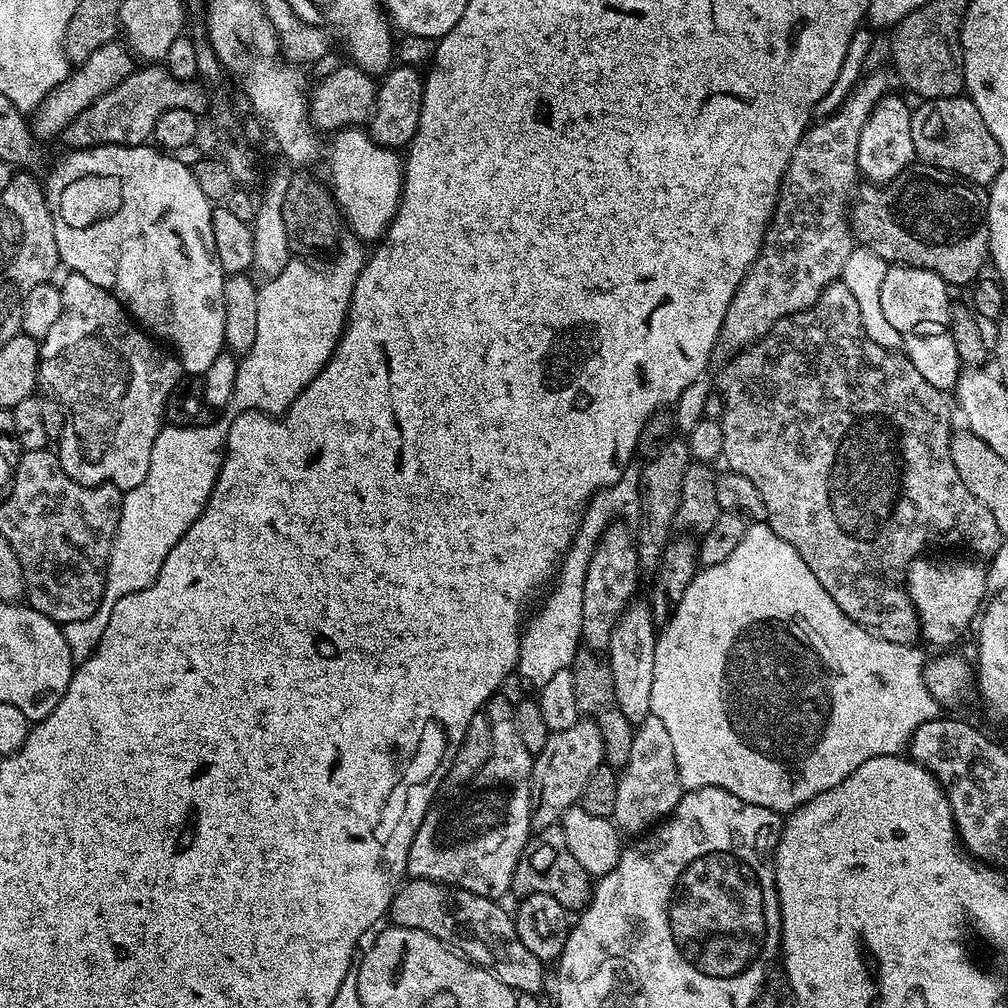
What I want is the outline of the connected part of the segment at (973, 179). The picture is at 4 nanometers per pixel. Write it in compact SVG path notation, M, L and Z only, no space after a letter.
M961 94L950 98L924 100L917 104L920 105L912 108L910 118L910 134L914 138L917 161L942 168L945 172L953 173L973 186L987 186L994 182L994 178L998 178L998 174L1006 167L1006 162L1002 158L1002 150L998 142L994 142L994 134L986 130L986 122L982 122L982 114L978 114L978 106L974 106L971 98Z

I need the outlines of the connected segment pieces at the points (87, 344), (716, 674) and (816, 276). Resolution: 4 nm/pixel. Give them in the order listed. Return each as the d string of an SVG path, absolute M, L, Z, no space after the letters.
M68 272L65 277L64 284L59 285L62 314L39 341L38 369L39 383L48 391L45 393L64 409L64 429L58 441L60 465L79 484L113 484L121 490L137 488L146 478L146 470L150 470L150 450L165 419L166 402L177 391L176 383L182 377L180 362L137 325L112 293L94 286L90 278L82 278L77 272Z
M749 523L744 543L734 549L734 554L724 562L718 562L709 568L701 567L690 586L686 586L686 594L682 594L682 602L678 602L676 611L666 625L668 636L656 637L656 681L652 691L651 715L657 716L670 733L670 743L674 746L674 762L678 762L678 778L684 790L693 788L721 788L754 806L766 806L771 812L787 814L800 808L807 800L838 786L862 762L879 756L895 756L907 749L914 730L927 720L935 720L941 715L942 705L934 699L930 690L926 690L924 669L926 656L916 648L907 648L896 640L883 640L875 636L863 624L854 622L826 594L822 582L814 578L810 566L802 562L798 550L790 546L767 523Z
M876 72L873 76L865 75L860 83L853 88L852 93L842 102L840 108L835 109L825 118L821 124L813 123L811 127L804 133L804 137L798 142L798 146L794 150L794 154L790 158L790 162L786 166L786 174L784 182L780 185L780 197L776 199L776 208L772 212L772 220L768 224L768 229L764 235L764 241L760 247L758 258L753 262L752 268L744 276L744 281L738 286L738 290L734 294L734 298L730 302L730 306L726 310L726 318L720 327L720 333L716 339L716 345L712 347L712 360L718 362L727 362L736 355L737 352L743 352L745 348L749 348L755 344L757 340L762 339L769 330L775 326L782 318L793 316L799 312L806 311L810 306L814 306L814 302L818 302L818 298L822 294L822 290L826 290L826 286L830 286L834 281L841 279L846 271L846 258L852 253L854 247L854 237L850 227L850 197L853 195L854 189L857 187L858 169L856 166L856 155L858 154L858 138L862 136L862 126L866 126L866 118L870 118L872 107L876 105L883 96L889 95L888 76L884 72Z

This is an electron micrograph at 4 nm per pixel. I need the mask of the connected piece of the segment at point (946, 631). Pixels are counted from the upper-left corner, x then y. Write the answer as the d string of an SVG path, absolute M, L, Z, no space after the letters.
M917 558L908 566L906 595L913 613L920 615L920 632L932 644L952 644L968 627L973 627L984 595L990 592L988 573L968 560Z

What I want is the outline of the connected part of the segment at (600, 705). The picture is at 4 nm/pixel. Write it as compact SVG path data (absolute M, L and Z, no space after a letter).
M580 650L572 659L572 677L574 678L574 699L578 702L578 710L581 717L590 718L598 726L604 743L604 763L614 769L623 770L630 758L630 746L632 745L632 733L634 725L628 721L626 714L618 710L618 698L614 698L614 678L607 659L596 650Z

